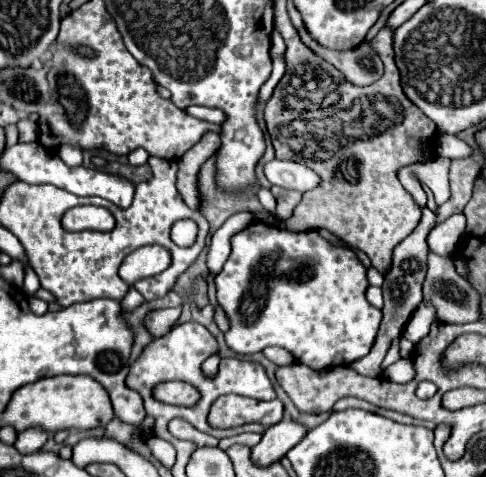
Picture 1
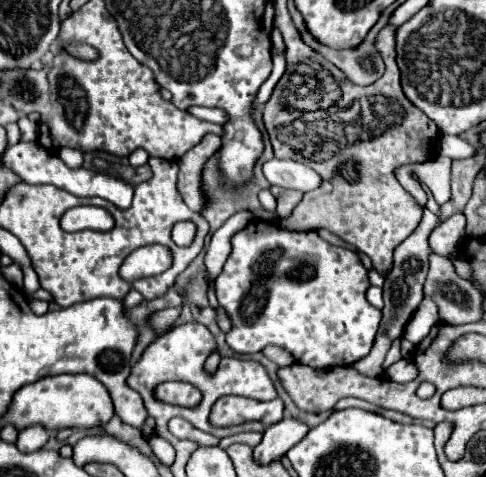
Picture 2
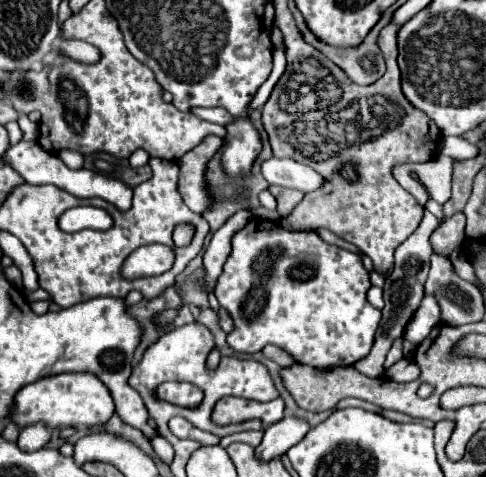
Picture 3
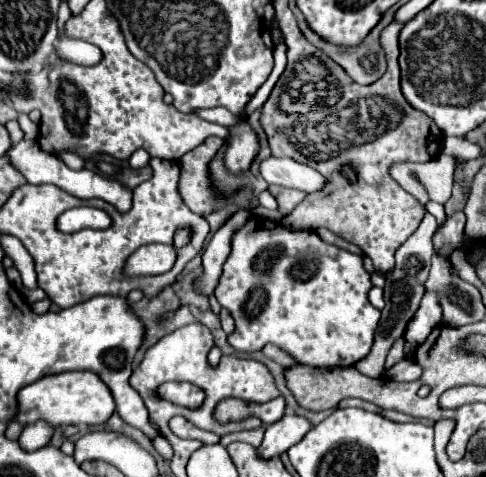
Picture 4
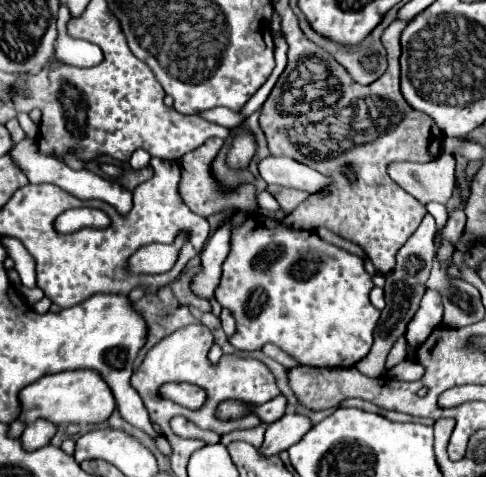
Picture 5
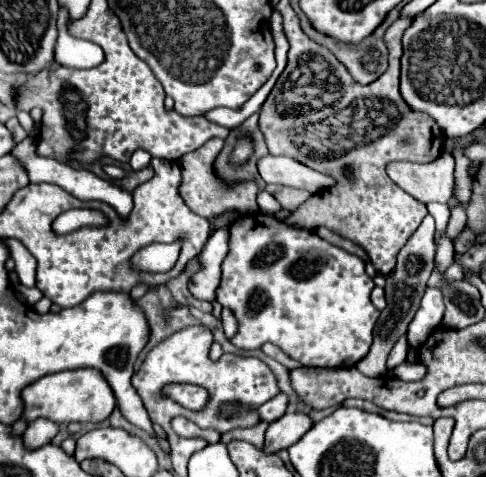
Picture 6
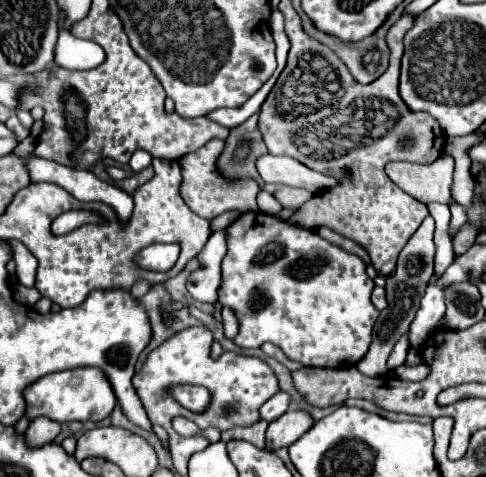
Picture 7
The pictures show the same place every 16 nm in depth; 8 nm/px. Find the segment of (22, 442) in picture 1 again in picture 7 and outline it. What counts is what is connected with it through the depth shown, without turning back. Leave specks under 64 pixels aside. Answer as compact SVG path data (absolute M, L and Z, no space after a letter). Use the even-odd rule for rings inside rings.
M36 418L30 422L28 430L24 432L24 438L26 438L26 444L32 446L32 448L38 448L40 444L50 444L56 434L60 432L60 424L48 420L48 418Z

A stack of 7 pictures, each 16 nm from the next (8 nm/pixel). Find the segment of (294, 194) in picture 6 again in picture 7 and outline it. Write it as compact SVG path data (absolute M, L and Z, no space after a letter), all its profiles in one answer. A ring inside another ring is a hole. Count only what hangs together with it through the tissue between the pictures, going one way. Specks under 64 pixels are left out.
M266 184L264 190L270 192L282 204L282 208L290 208L290 210L298 208L312 196L312 192L308 192L308 190L290 188L290 186L282 186L282 184Z

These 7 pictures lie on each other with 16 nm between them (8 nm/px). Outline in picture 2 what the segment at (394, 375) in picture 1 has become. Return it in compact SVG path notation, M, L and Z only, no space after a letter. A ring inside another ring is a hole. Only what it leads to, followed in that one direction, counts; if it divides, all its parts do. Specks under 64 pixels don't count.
M402 358L396 364L392 364L390 368L386 368L384 376L392 382L410 382L416 378L416 366L412 364L410 358Z

